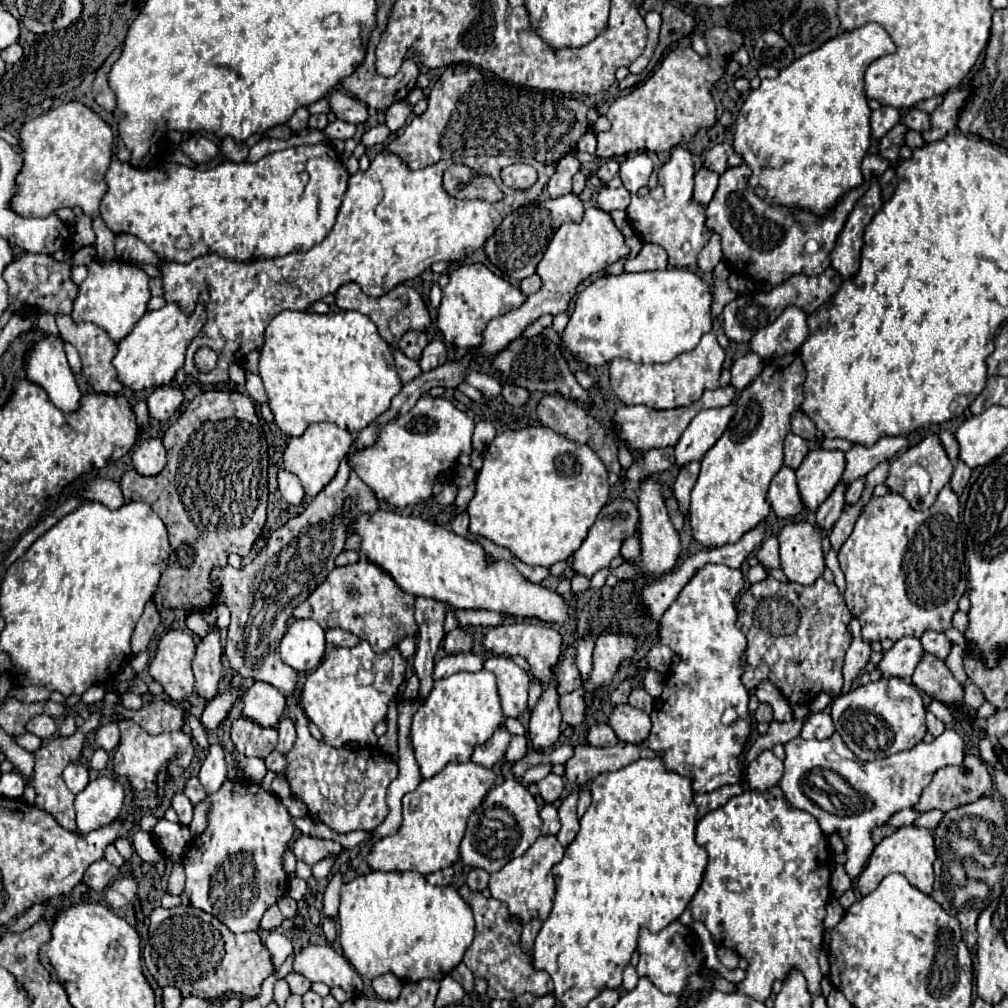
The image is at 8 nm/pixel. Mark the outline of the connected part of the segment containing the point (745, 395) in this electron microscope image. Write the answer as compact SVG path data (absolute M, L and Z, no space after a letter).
M788 354L784 358L776 358L766 364L762 374L736 398L738 412L734 414L732 422L728 424L726 432L718 438L718 442L704 454L700 462L700 474L698 480L692 488L692 502L688 510L690 526L692 526L692 536L698 544L706 548L718 548L724 544L734 544L758 526L768 514L770 514L770 504L768 504L768 484L772 476L782 468L784 456L782 456L782 444L786 434L790 432L790 414L796 412L804 400L802 396L802 384L806 378L804 364L800 360L800 354Z

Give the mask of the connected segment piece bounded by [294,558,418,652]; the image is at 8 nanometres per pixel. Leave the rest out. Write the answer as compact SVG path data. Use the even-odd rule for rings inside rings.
M360 558L356 564L334 568L330 572L330 576L326 578L326 582L320 584L308 596L308 600L302 602L294 610L294 618L316 620L324 630L328 630L328 628L348 630L348 632L356 634L360 640L370 642L374 652L384 652L388 648L394 648L406 636L416 636L416 632L418 632L418 624L414 620L414 596L408 594L408 592L402 592L402 588L398 588L398 584L394 582L394 578L388 572L382 572L382 568L378 568L378 564L374 564L374 562L366 560L366 558Z

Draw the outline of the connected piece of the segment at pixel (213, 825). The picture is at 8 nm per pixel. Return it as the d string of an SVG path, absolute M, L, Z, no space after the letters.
M192 776L184 786L184 794L192 804L202 801L211 804L208 828L196 838L194 846L190 846L184 854L184 868L186 868L184 894L190 898L190 904L194 908L200 908L216 916L232 932L258 930L262 914L286 894L288 876L282 868L282 854L294 836L294 826L290 822L288 810L282 806L280 800L276 800L274 794L266 792L258 784L250 784L247 780L227 779L217 792L209 795L204 792L200 780Z

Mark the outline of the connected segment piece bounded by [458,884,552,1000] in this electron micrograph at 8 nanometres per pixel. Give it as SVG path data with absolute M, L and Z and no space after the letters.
M466 884L458 888L458 894L472 908L474 920L476 920L474 942L464 954L464 964L472 970L476 978L484 978L488 982L488 998L514 1000L514 996L520 996L524 992L532 992L534 996L550 994L552 992L550 974L536 970L532 964L532 956L522 952L520 948L522 922L518 918L512 920L506 904L494 898L484 898L482 892L470 890Z

